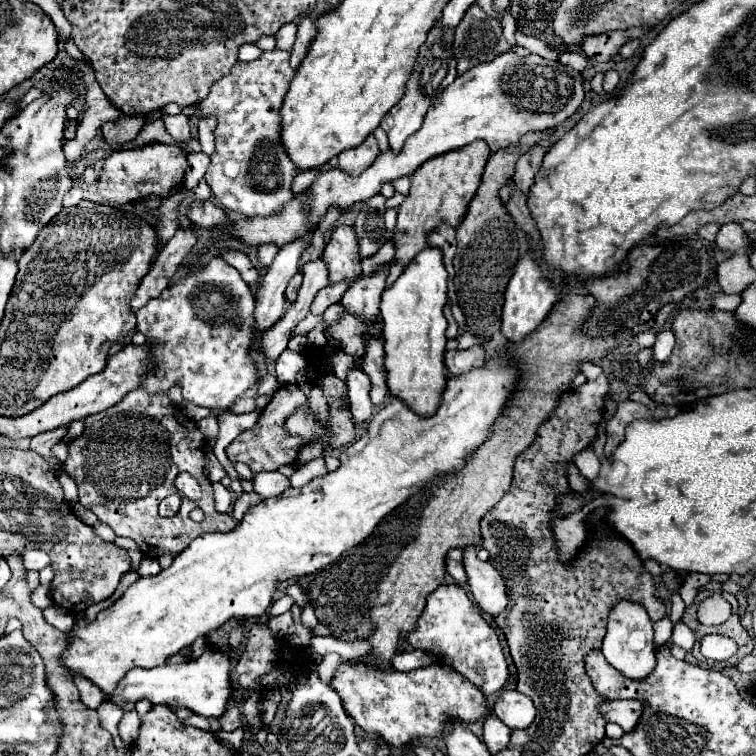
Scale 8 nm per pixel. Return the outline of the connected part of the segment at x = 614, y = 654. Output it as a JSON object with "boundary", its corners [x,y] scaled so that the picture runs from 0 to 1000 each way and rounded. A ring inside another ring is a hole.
{"boundary":[[[821,794],[808,807],[803,841],[798,847],[798,868],[813,886],[819,886],[832,899],[851,899],[866,886],[869,873],[866,873],[866,852],[864,852],[864,823],[845,799]]]}

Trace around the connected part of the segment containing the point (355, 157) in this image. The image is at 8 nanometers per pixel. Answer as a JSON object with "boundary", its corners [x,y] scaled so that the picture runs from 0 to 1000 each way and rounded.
{"boundary":[[[488,177],[480,190],[448,204],[448,222],[464,233],[475,233],[483,222],[488,222],[496,214],[501,204],[504,201],[501,201],[499,185],[493,177]]]}

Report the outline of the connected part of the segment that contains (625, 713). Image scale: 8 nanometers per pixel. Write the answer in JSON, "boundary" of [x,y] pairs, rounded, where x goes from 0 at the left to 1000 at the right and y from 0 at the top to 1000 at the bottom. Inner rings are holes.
{"boundary":[[[803,926],[795,934],[798,947],[806,955],[813,955],[824,963],[827,971],[837,968],[837,960],[843,960],[848,942],[851,942],[851,931],[845,926]]]}

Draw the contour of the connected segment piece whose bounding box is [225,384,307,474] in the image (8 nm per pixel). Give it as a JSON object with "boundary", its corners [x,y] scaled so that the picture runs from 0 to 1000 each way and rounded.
{"boundary":[[[393,508],[369,513],[369,516],[361,521],[358,532],[351,537],[351,542],[343,548],[340,561],[337,561],[332,569],[319,571],[319,574],[298,593],[300,606],[303,606],[306,611],[324,611],[337,627],[340,627],[340,624],[358,624],[358,622],[366,622],[369,616],[388,614],[390,606],[393,606],[396,593],[401,590],[401,582],[393,579],[393,577],[382,579],[382,577],[377,574],[374,561],[377,561],[377,553],[380,553],[393,537],[398,537],[398,534],[403,534],[403,532],[406,532],[406,524],[401,521],[401,516],[398,516]]]}

